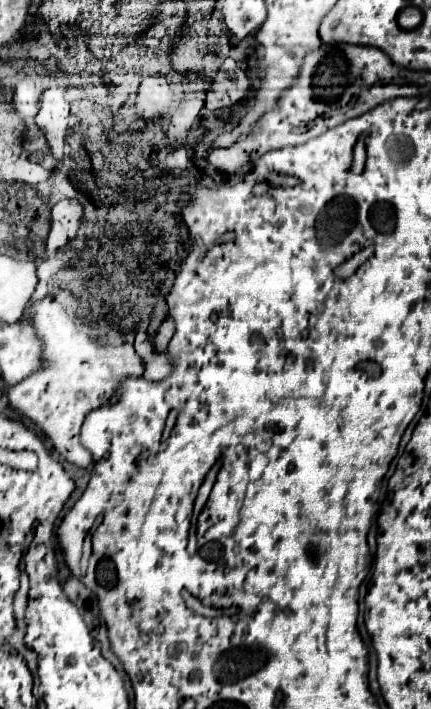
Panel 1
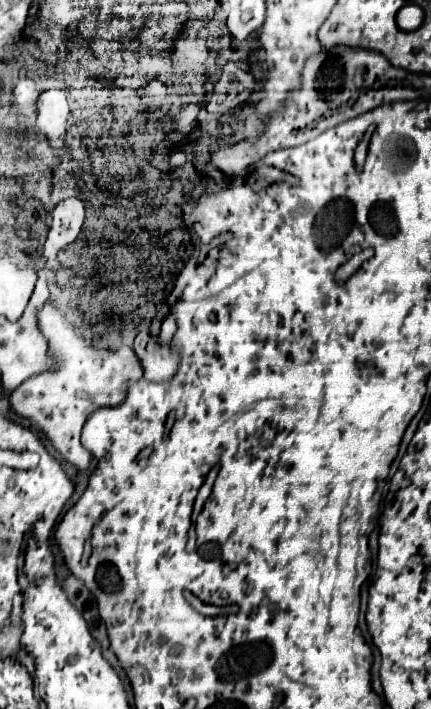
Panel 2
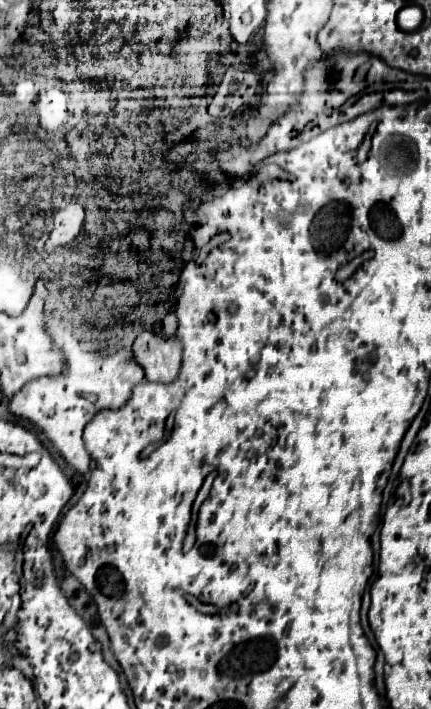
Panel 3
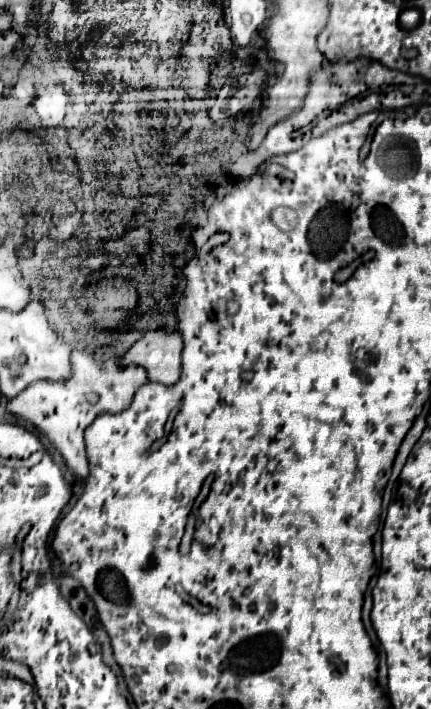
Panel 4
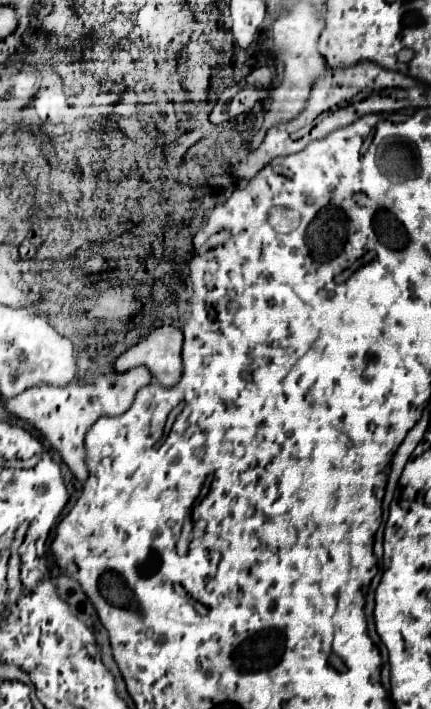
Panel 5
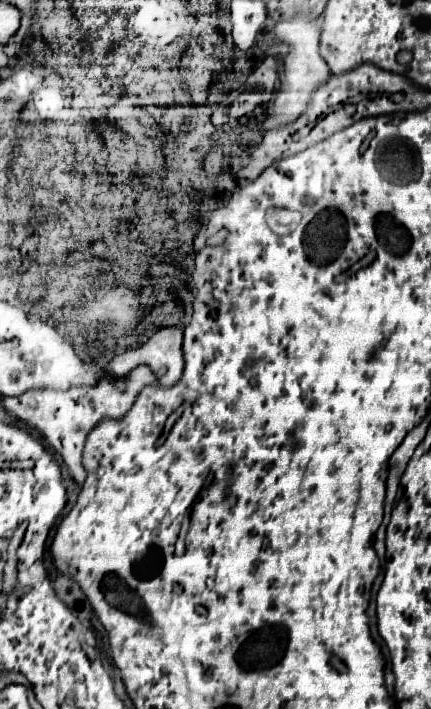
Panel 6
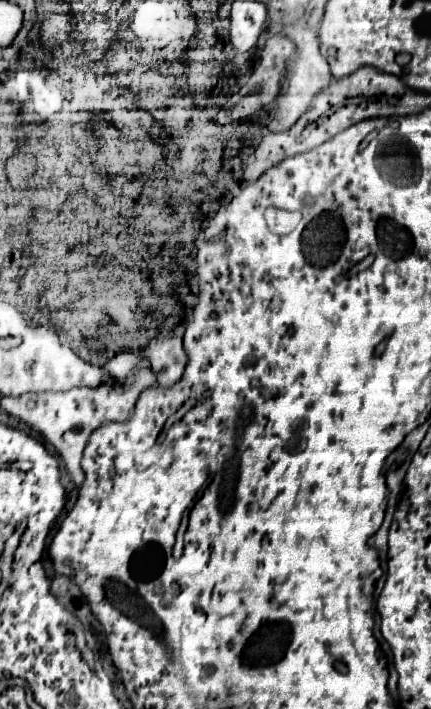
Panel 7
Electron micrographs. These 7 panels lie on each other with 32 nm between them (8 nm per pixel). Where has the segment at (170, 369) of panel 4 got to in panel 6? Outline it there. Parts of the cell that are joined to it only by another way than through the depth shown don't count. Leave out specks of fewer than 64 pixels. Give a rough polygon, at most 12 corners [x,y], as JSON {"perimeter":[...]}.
{"perimeter":[[164,326],[118,354],[110,374],[146,364],[160,386],[182,378],[182,332]]}

